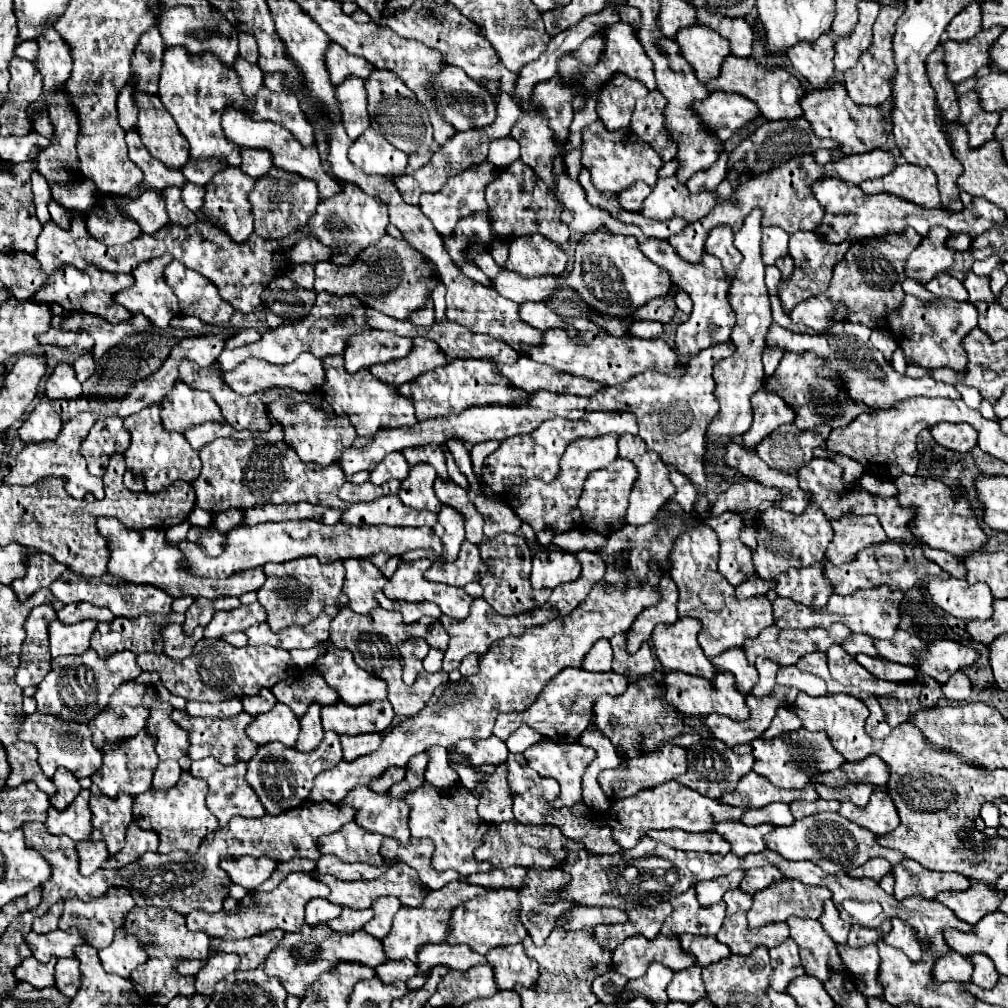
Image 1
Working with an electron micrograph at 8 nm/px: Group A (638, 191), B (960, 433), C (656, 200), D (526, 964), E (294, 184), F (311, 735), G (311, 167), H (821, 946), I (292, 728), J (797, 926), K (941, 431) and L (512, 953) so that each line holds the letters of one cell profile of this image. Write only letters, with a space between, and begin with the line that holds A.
A
B K
C
D L
E
F
G
H J
I

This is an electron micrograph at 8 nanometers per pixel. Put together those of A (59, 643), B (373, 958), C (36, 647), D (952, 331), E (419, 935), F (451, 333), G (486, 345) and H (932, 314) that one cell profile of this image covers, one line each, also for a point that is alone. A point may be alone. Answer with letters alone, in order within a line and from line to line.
A
B
C
D H
E
F G

